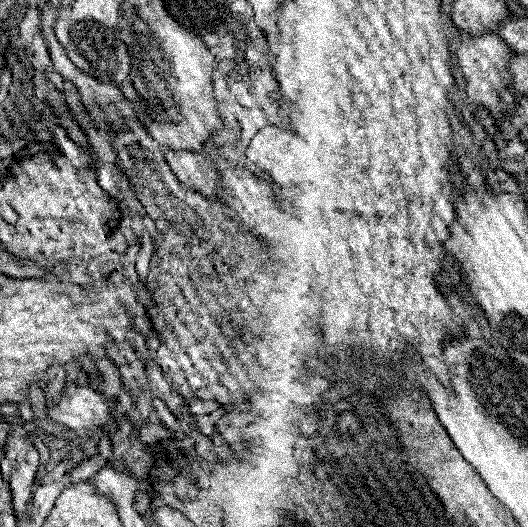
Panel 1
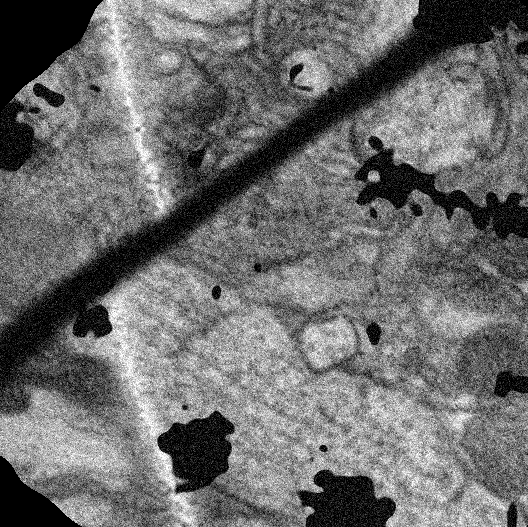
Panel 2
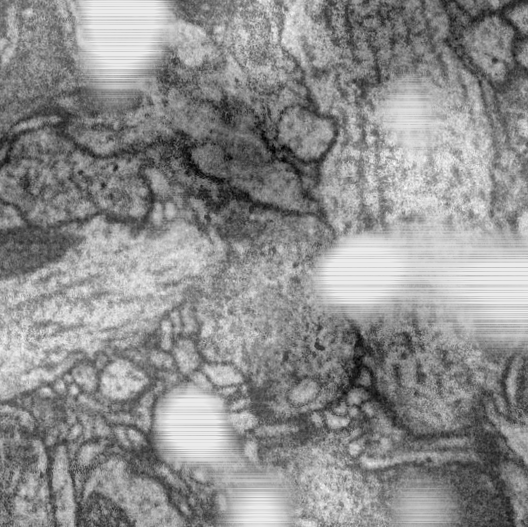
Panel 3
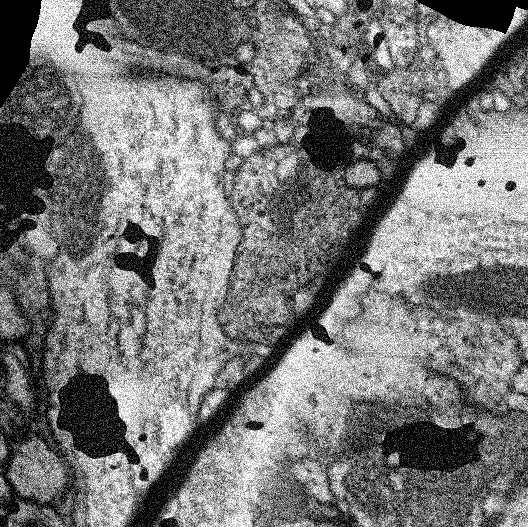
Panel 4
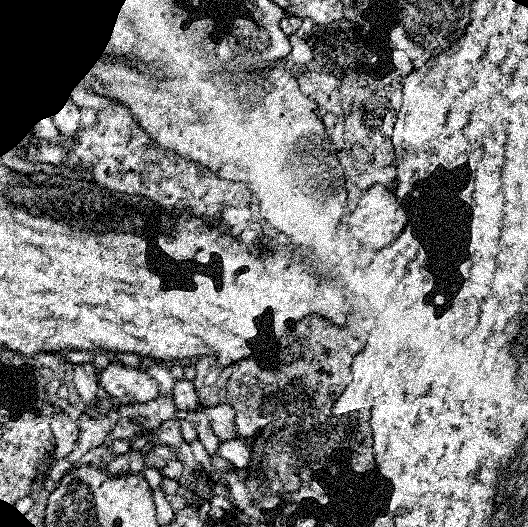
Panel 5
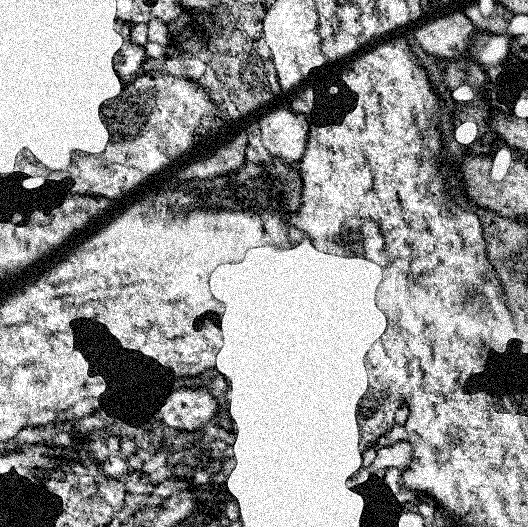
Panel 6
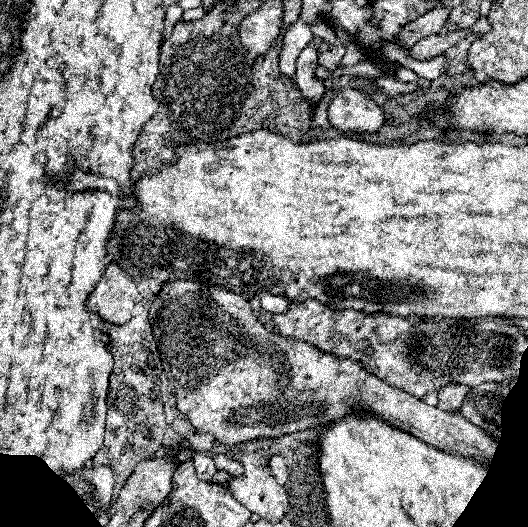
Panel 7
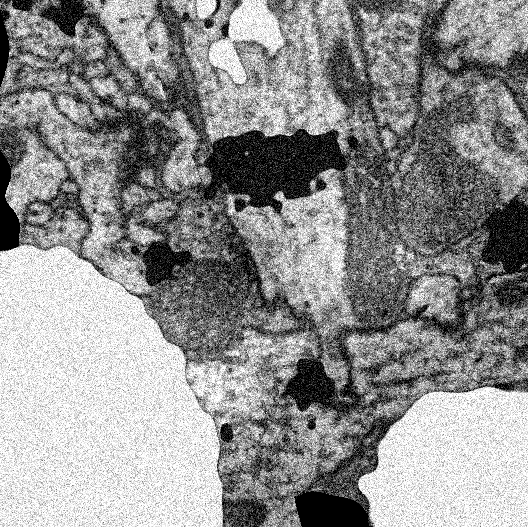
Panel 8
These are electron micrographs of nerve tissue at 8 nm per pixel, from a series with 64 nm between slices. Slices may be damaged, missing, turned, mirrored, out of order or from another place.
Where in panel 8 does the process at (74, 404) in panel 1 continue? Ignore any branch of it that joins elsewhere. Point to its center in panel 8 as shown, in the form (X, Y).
(186, 167)

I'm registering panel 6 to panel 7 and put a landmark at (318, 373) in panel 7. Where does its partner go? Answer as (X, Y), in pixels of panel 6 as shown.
(85, 168)

